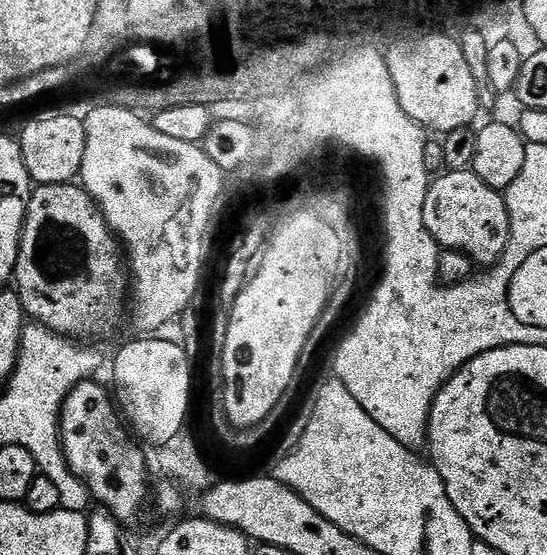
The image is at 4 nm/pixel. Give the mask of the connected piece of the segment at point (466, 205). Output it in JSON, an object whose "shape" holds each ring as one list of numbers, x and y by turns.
{"shape":[[471,169,446,170,430,182,429,192,423,201,423,225,427,229,427,233,431,233,431,237,436,241,438,248,447,251,461,251,467,257,471,257,474,264,481,266,482,263,482,268,485,269,492,267,503,257,511,229,504,194,487,186]]}

